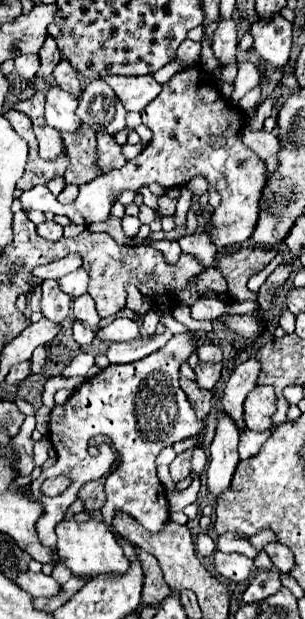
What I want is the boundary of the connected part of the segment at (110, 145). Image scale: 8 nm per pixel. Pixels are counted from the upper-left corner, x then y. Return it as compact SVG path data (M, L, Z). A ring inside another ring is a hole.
M96 132L96 136L98 136L98 164L102 172L122 166L126 160L122 156L122 146L116 142L116 138L100 132Z

